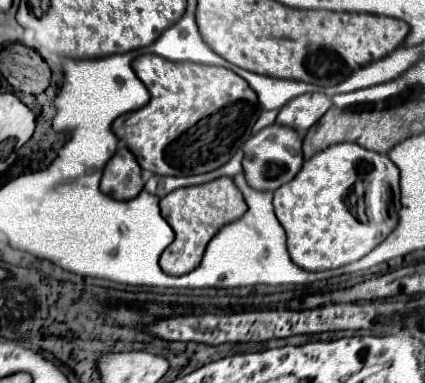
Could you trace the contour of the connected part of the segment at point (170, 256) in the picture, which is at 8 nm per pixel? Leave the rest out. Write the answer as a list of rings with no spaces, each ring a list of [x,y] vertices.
[[[217,178],[207,184],[173,190],[173,192],[169,192],[169,196],[161,198],[159,208],[161,208],[161,216],[169,222],[169,226],[175,232],[175,240],[161,254],[159,266],[165,274],[173,274],[173,276],[195,270],[203,258],[205,246],[217,234],[217,230],[221,226],[241,218],[247,210],[245,200],[243,200],[241,192],[237,190],[233,178]]]

